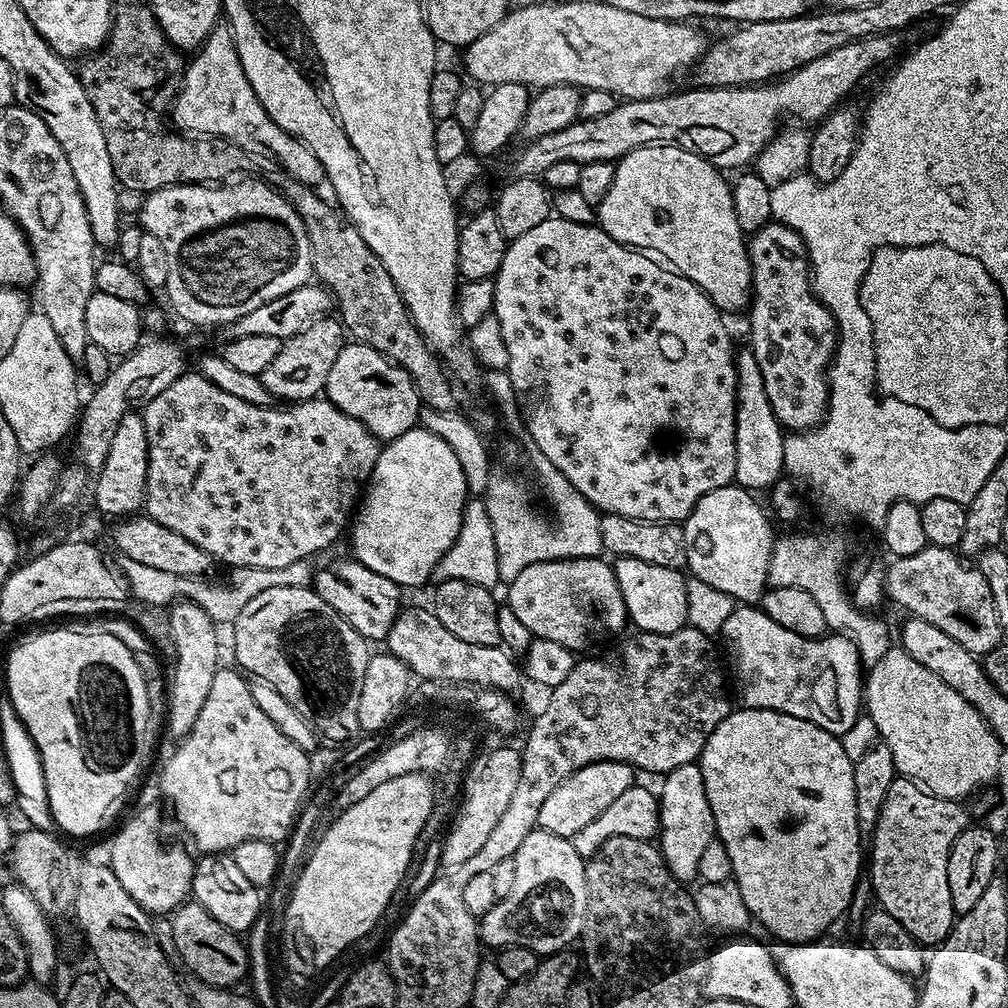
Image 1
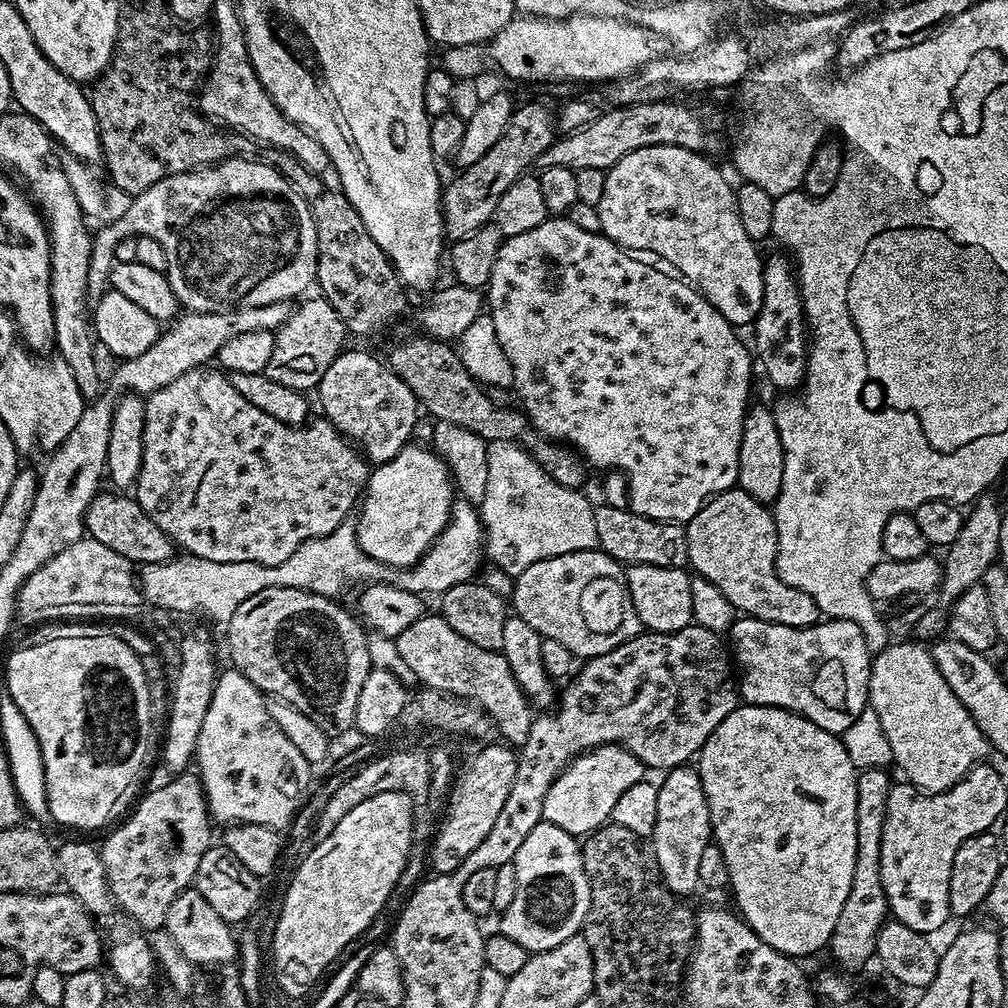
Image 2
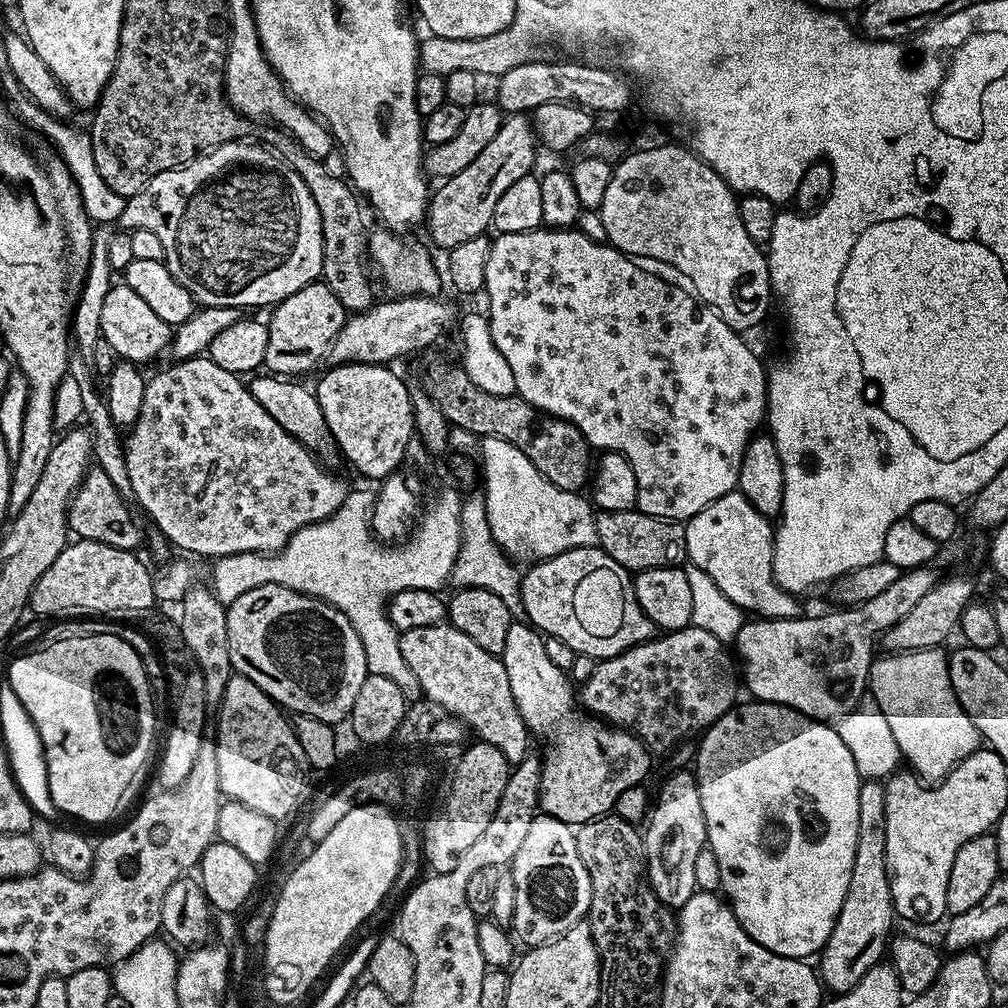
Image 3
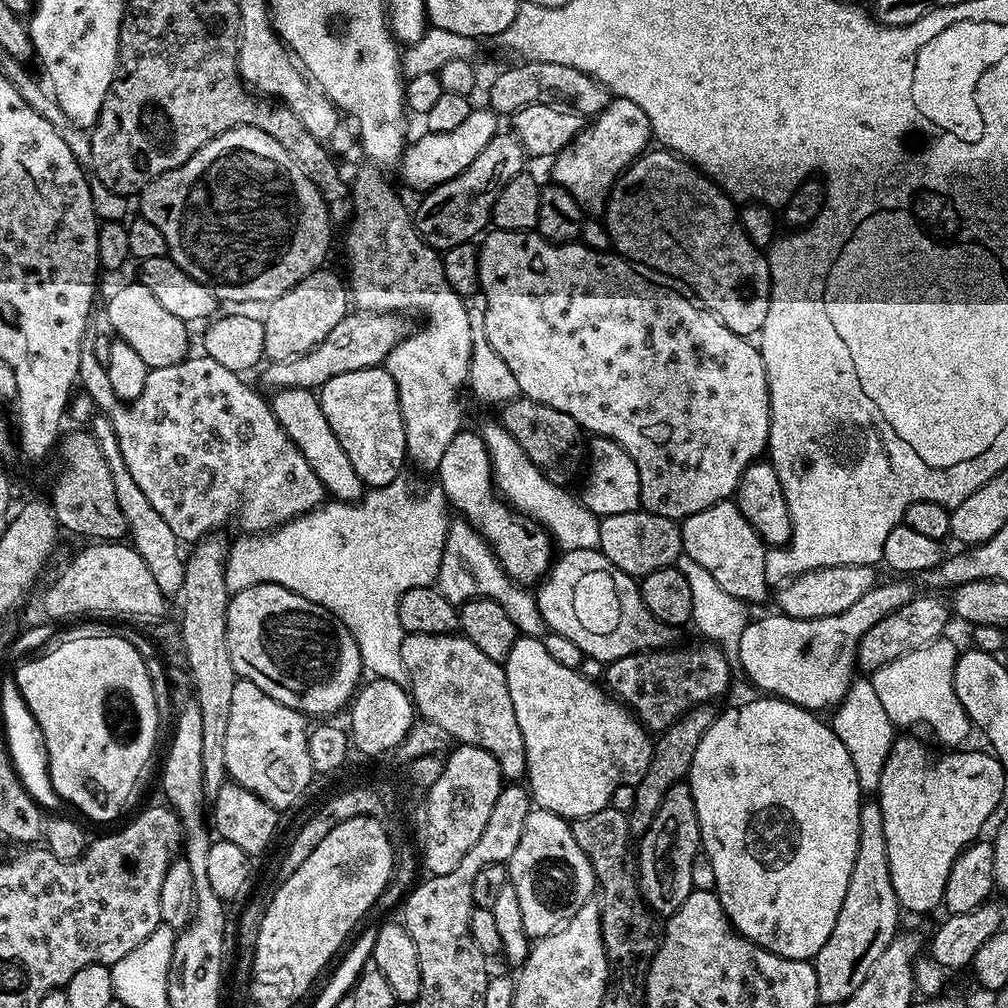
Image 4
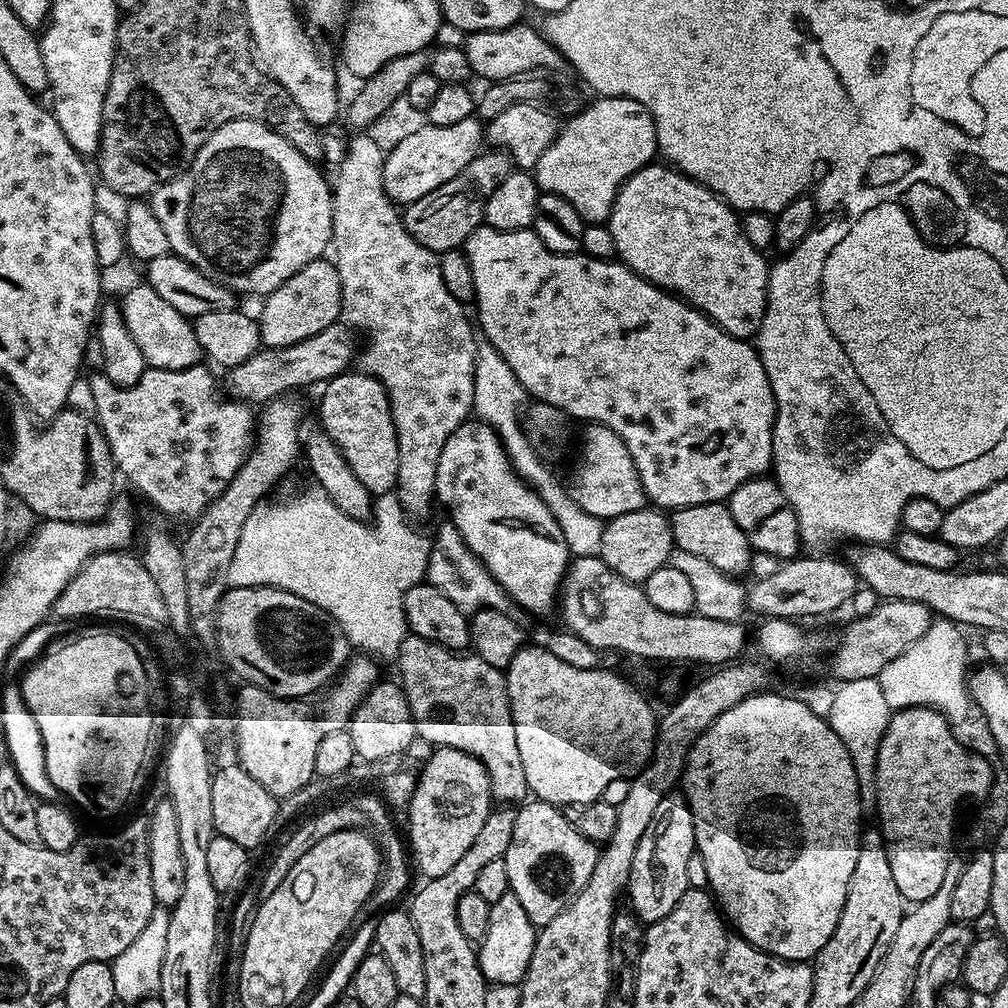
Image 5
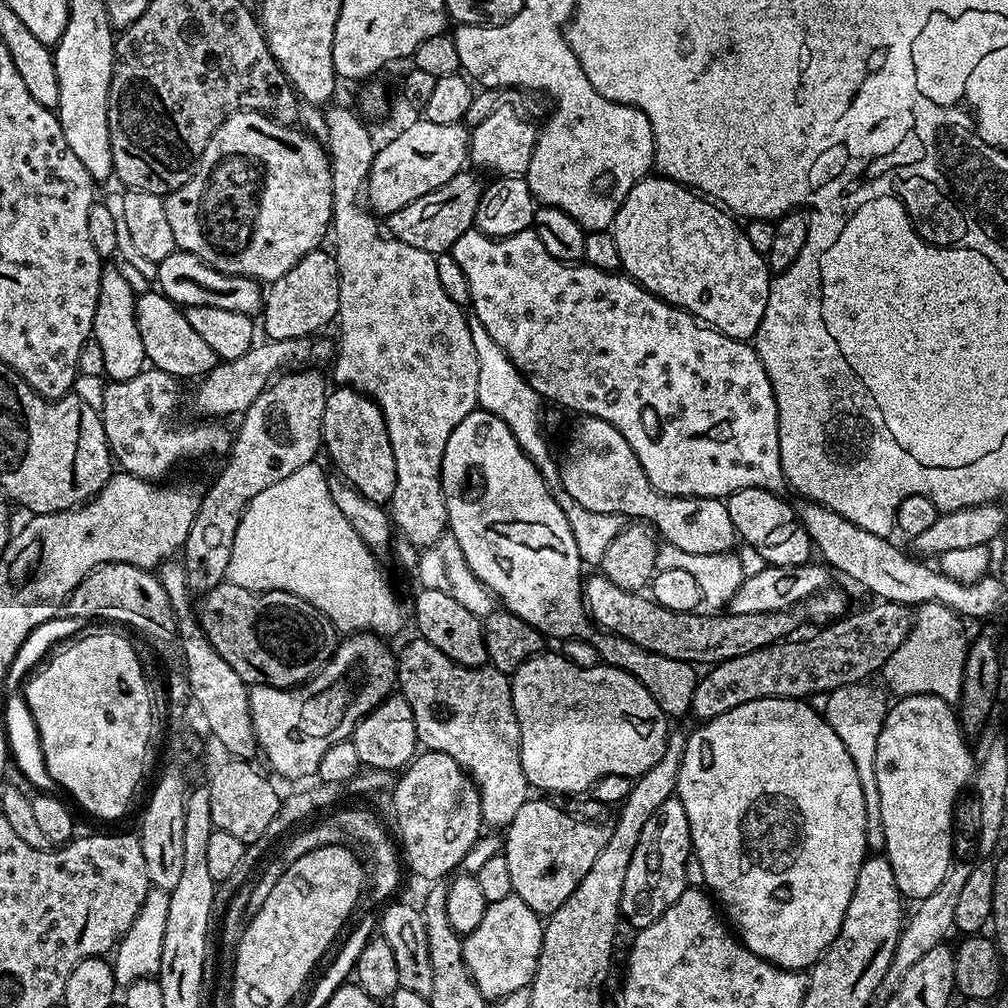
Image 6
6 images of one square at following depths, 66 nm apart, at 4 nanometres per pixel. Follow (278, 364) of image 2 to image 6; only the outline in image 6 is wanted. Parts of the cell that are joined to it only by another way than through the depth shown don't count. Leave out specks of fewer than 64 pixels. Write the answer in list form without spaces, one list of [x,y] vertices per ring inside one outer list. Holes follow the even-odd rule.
[[[317,250],[308,252],[301,260],[294,262],[282,278],[271,281],[262,296],[262,332],[268,340],[285,340],[312,336],[319,328],[337,319],[340,303],[340,279],[338,262],[331,251]]]

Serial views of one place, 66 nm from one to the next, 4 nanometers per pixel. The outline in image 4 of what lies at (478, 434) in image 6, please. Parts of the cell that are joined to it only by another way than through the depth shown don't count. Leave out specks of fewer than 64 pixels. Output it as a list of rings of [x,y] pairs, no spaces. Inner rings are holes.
[[[462,430],[454,438],[454,442],[450,442],[450,447],[446,450],[446,455],[442,457],[440,463],[438,483],[442,486],[449,505],[455,511],[457,508],[458,511],[456,512],[468,520],[487,541],[509,578],[515,580],[520,586],[532,586],[543,577],[554,559],[554,541],[537,520],[533,520],[532,517],[526,516],[523,512],[513,508],[511,504],[505,502],[498,495],[492,478],[492,463],[488,457],[488,451],[483,438],[475,431]]]

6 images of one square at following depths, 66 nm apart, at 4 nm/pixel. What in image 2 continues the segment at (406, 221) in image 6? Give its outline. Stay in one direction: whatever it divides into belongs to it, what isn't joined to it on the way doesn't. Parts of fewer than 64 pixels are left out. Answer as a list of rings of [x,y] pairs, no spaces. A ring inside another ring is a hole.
[[[524,104],[521,108],[519,105],[513,111],[502,138],[498,138],[498,142],[494,142],[494,146],[490,146],[490,151],[482,158],[478,158],[478,162],[474,162],[474,166],[457,171],[457,176],[449,184],[447,181],[446,187],[442,192],[444,230],[447,239],[453,241],[470,238],[470,234],[474,234],[474,230],[478,230],[482,225],[489,223],[496,215],[498,198],[502,198],[502,194],[506,194],[509,186],[514,186],[517,178],[525,175],[535,165],[536,159],[551,146],[557,136],[558,124],[554,119],[553,109],[551,112],[544,104]]]

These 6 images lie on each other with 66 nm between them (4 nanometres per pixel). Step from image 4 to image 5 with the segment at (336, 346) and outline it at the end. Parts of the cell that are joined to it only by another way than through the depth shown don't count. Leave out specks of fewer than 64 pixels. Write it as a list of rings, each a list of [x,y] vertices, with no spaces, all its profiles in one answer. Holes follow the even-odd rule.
[[[337,322],[326,326],[326,330],[318,330],[318,334],[314,334],[294,346],[286,346],[285,348],[261,347],[259,352],[253,354],[250,358],[246,358],[246,362],[227,369],[227,395],[241,402],[247,402],[252,406],[263,406],[268,401],[275,400],[278,396],[283,396],[296,390],[292,388],[308,388],[311,384],[323,385],[353,367],[354,357],[358,352],[358,344],[357,341],[356,344],[352,341],[352,336],[354,337],[353,329],[343,322]]]

